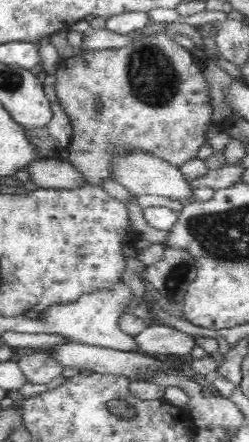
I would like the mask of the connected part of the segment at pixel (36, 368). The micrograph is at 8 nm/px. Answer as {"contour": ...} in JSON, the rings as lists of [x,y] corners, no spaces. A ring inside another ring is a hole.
{"contour":[[[31,350],[20,354],[17,366],[25,373],[27,382],[46,384],[59,376],[63,366],[47,351]]]}

